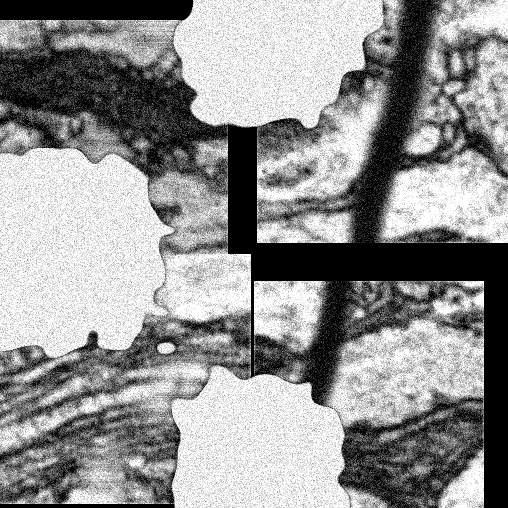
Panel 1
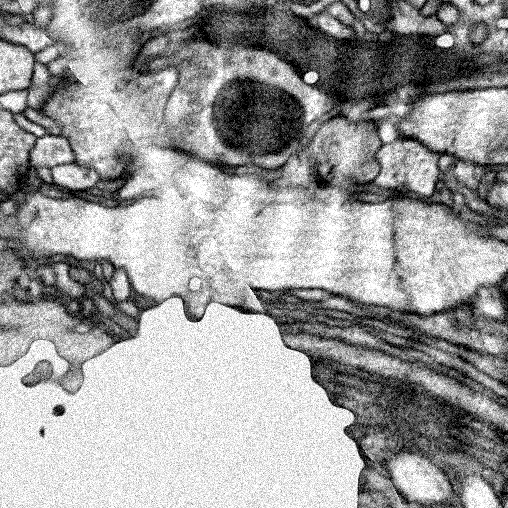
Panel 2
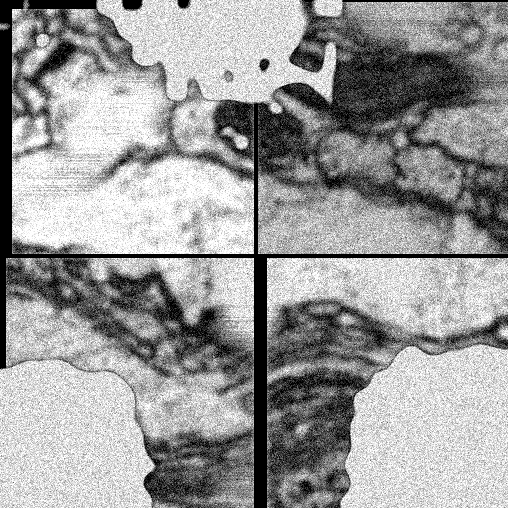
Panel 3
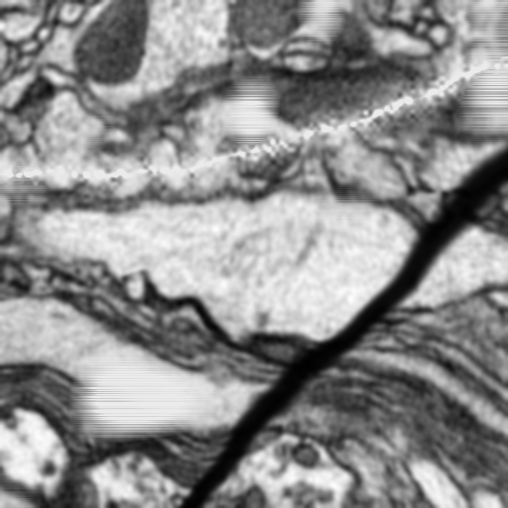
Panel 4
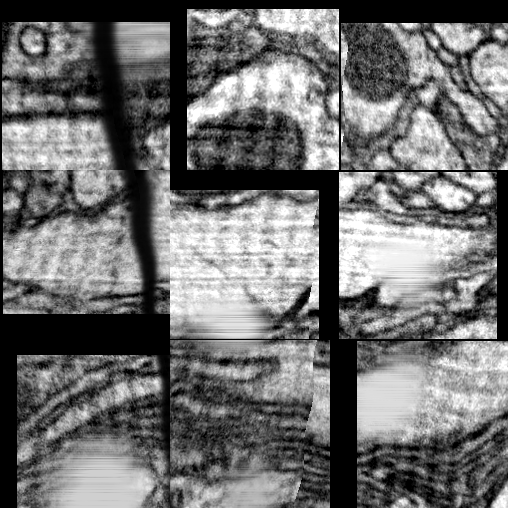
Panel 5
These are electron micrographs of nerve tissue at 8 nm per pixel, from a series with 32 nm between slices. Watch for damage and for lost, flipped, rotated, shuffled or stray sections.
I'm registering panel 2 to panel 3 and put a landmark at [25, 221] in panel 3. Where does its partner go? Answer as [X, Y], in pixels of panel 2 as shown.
[61, 226]

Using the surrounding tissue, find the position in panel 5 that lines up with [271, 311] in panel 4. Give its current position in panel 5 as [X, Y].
[246, 293]

